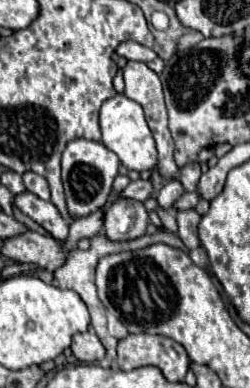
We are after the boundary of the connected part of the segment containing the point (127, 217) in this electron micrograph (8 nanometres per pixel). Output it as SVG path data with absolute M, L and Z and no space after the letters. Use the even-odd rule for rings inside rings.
M118 200L110 206L104 218L104 234L112 242L134 240L146 234L148 212L142 202Z

